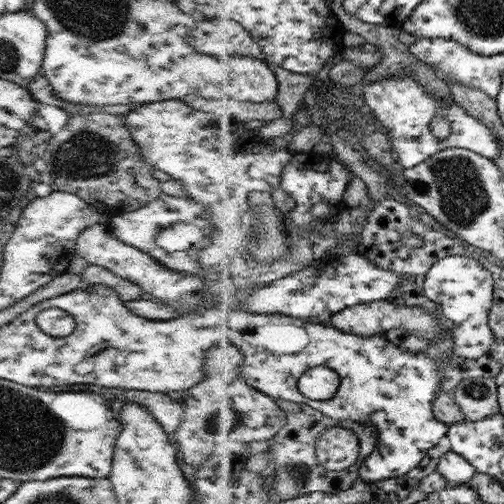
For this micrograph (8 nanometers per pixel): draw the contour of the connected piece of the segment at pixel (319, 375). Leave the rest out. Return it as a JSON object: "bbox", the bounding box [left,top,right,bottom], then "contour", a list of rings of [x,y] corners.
{"bbox":[299,366,342,400],"contour":[[[317,366],[299,382],[299,390],[312,400],[332,400],[340,390],[342,377],[329,366]]]}

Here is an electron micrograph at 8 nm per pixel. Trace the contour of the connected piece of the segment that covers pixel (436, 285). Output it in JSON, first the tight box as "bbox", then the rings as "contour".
{"bbox":[427,256,495,359],"contour":[[[453,256],[439,260],[428,273],[427,295],[440,304],[443,314],[449,318],[453,344],[453,354],[462,358],[477,359],[490,352],[495,343],[491,329],[489,310],[493,303],[494,282],[491,272],[487,271],[476,259],[467,256]]]}

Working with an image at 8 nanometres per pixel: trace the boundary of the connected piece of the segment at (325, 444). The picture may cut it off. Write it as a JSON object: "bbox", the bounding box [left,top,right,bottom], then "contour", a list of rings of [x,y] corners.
{"bbox":[317,423,360,471],"contour":[[[345,423],[340,427],[327,430],[326,434],[319,440],[317,447],[319,461],[329,471],[348,470],[360,458],[360,438],[357,438],[352,430],[346,429]]]}

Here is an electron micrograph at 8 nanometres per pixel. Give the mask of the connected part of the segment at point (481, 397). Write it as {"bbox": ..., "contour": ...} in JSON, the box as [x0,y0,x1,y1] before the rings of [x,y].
{"bbox":[455,378,499,421],"contour":[[[467,378],[457,386],[455,396],[468,421],[482,421],[499,413],[498,384],[493,379]]]}

